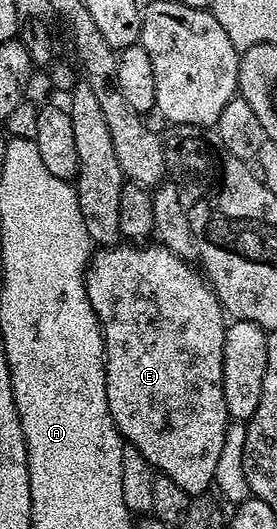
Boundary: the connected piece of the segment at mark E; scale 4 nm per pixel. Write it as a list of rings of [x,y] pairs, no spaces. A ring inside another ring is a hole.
[[[123,245],[105,246],[103,249],[97,250],[93,254],[88,264],[88,274],[85,278],[84,284],[86,285],[86,291],[90,297],[90,303],[94,309],[94,313],[98,317],[100,322],[100,332],[104,334],[104,372],[106,373],[106,401],[108,402],[108,408],[110,409],[110,417],[114,421],[116,428],[120,430],[120,438],[124,440],[125,444],[134,449],[138,449],[138,453],[142,453],[142,457],[146,457],[148,464],[153,467],[159,474],[165,475],[171,481],[174,481],[185,491],[189,497],[200,497],[205,494],[204,491],[207,487],[211,488],[216,481],[216,470],[218,469],[218,457],[222,454],[222,441],[226,441],[226,429],[229,425],[228,410],[226,409],[226,397],[222,394],[222,349],[224,348],[224,329],[226,326],[226,312],[223,307],[220,306],[220,299],[216,296],[215,291],[212,290],[211,283],[207,278],[189,260],[178,257],[174,253],[170,253],[170,249],[161,247],[159,245],[124,245],[128,247],[122,247]]]

